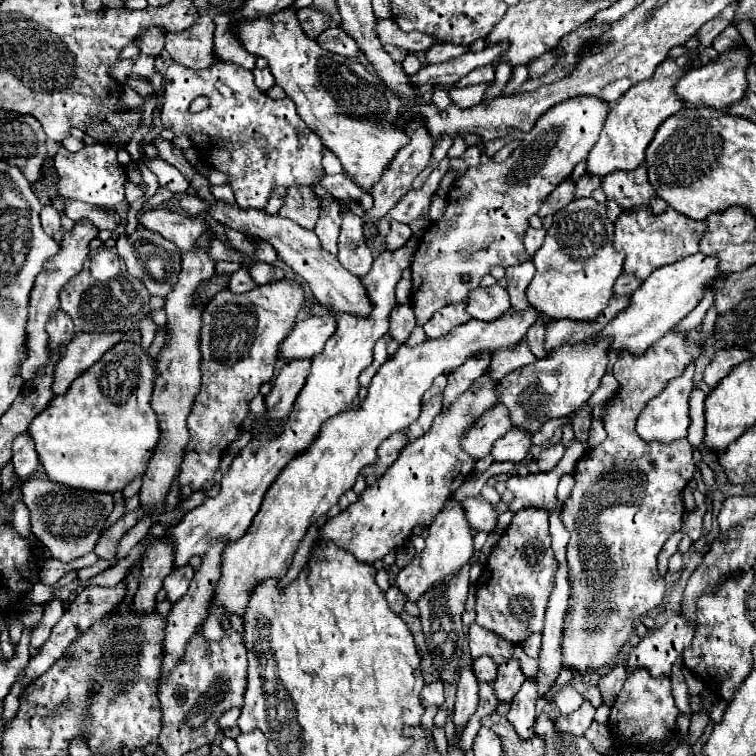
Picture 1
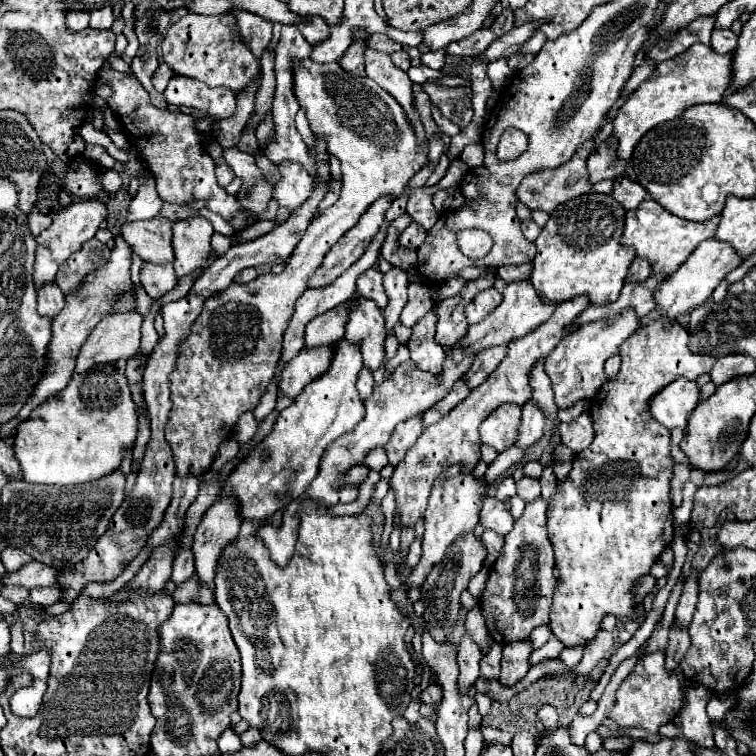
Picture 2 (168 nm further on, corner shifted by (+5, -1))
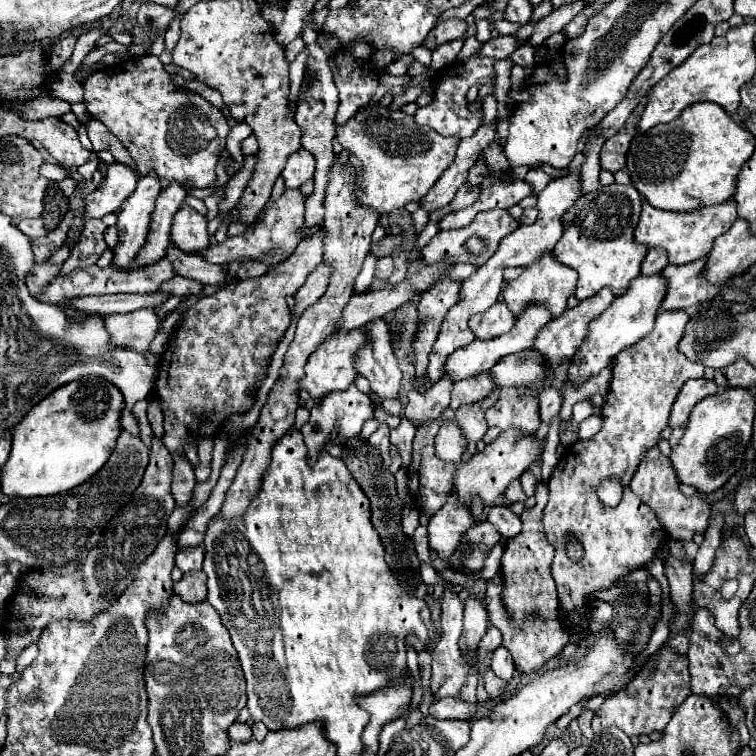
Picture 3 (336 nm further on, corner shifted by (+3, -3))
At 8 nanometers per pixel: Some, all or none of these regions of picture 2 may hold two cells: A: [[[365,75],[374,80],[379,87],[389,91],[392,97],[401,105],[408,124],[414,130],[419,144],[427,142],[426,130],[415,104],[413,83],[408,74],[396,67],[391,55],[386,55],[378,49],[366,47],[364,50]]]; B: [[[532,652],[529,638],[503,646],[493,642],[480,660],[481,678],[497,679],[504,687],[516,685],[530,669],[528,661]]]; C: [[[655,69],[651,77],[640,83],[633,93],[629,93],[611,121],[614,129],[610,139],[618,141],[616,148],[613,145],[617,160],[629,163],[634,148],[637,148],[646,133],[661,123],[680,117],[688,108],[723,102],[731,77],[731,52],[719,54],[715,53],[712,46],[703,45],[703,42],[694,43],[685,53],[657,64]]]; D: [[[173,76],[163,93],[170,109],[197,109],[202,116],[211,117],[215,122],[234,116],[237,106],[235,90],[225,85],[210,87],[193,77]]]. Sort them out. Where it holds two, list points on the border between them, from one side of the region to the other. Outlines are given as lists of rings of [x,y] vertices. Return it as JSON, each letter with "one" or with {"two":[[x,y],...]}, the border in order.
{"A":"one","B":{"two":[[503,646],[500,663],[497,679]]},"C":"one","D":"one"}

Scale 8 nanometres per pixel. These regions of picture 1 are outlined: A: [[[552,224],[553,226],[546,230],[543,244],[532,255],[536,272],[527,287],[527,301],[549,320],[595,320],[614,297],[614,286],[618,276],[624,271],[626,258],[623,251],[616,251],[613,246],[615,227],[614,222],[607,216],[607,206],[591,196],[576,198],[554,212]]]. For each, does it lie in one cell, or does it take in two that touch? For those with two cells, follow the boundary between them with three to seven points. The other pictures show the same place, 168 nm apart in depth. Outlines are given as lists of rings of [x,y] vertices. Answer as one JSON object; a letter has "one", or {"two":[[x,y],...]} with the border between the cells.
{"A":"one"}

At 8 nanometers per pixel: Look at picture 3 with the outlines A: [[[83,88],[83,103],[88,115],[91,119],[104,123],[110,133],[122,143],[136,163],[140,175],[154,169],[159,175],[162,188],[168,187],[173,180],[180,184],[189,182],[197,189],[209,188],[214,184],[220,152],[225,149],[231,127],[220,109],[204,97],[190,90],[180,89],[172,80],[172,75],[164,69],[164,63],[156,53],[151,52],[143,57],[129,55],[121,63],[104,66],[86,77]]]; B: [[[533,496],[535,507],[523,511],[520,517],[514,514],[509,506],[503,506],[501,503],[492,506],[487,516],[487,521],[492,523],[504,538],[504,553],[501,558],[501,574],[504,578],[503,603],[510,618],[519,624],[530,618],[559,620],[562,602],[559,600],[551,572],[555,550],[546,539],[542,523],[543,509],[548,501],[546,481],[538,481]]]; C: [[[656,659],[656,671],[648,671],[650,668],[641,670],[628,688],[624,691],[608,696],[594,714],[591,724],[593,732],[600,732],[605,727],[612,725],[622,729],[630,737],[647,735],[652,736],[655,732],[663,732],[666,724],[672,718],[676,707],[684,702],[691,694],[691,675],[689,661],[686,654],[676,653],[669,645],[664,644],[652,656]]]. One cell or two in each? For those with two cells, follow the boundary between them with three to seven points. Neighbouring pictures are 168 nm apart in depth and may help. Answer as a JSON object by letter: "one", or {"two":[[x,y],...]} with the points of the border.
{"A":"one","B":{"two":[[520,517],[522,526],[520,532],[504,540]]},"C":"one"}

